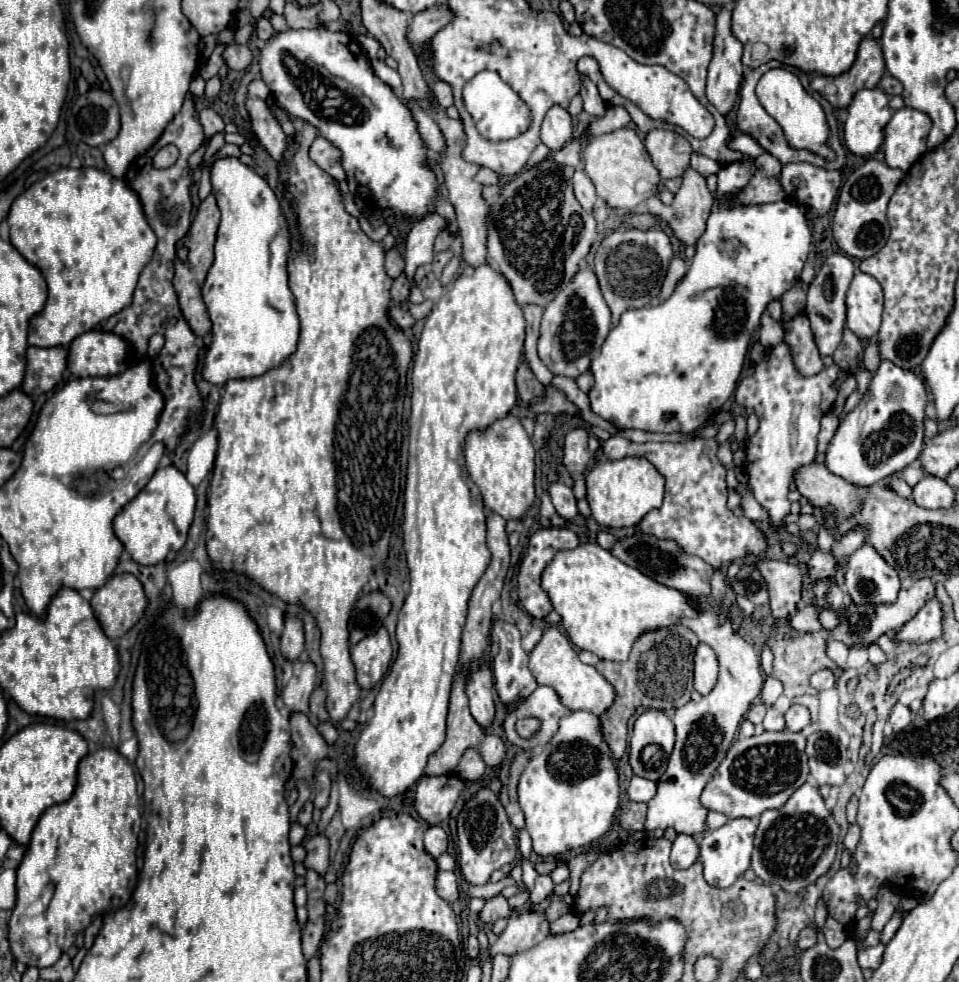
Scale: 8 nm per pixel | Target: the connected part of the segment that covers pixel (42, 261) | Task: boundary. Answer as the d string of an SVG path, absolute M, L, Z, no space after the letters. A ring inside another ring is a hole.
M62 167L45 175L13 201L7 223L11 245L15 245L29 263L41 269L49 287L43 311L29 321L29 345L35 347L67 347L77 335L87 333L101 321L125 309L131 301L139 273L149 263L157 243L157 237L153 237L153 231L145 221L137 193L109 171L95 167Z

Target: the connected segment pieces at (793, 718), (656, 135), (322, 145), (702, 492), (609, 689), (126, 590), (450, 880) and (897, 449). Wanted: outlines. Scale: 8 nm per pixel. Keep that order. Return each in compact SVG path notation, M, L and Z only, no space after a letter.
M791 705L789 711L785 713L785 727L787 731L803 731L811 723L809 711L803 705Z
M651 129L645 137L645 149L649 151L653 165L659 169L663 179L683 175L693 153L683 135L667 129Z
M319 135L311 145L311 159L337 181L349 181L341 165L341 151L331 141L325 141L325 137Z
M611 437L603 441L603 455L611 461L625 455L643 455L667 479L665 499L659 509L647 513L641 521L641 531L659 539L673 539L683 551L701 557L715 569L729 565L733 559L743 559L747 553L763 553L767 541L753 521L737 517L727 509L725 467L717 461L715 439L691 439L685 443L633 443L625 437Z
M549 627L543 633L543 639L531 651L529 669L531 669L531 673L539 685L551 687L561 697L561 703L573 711L575 709L587 709L595 715L603 715L615 701L613 685L609 681L605 681L605 677L595 667L579 661L571 641L557 627Z
M129 573L109 577L91 599L93 613L111 641L123 637L141 619L145 605L143 585Z
M439 871L436 878L437 894L444 900L453 903L460 897L456 888L457 877L453 871Z
M881 361L863 403L841 419L841 425L827 449L827 469L857 487L871 487L909 465L923 449L923 417L927 387L913 371Z

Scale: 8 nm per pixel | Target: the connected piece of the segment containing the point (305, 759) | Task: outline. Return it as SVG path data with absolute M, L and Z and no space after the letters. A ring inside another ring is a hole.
M291 713L291 757L295 761L293 779L307 779L313 783L315 765L319 759L329 757L331 747L325 743L325 739L319 735L319 731L309 723L309 717L305 713Z

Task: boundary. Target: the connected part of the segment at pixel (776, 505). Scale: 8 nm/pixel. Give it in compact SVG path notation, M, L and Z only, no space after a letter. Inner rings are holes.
M785 343L773 347L761 363L755 365L753 375L743 377L735 391L739 405L751 405L759 417L759 429L746 443L745 469L748 486L755 499L765 507L769 525L773 531L785 529L785 517L789 515L789 483L795 469L809 465L815 459L817 433L821 417L831 409L839 385L847 379L837 365L825 367L813 377L801 377L795 371L791 351Z

